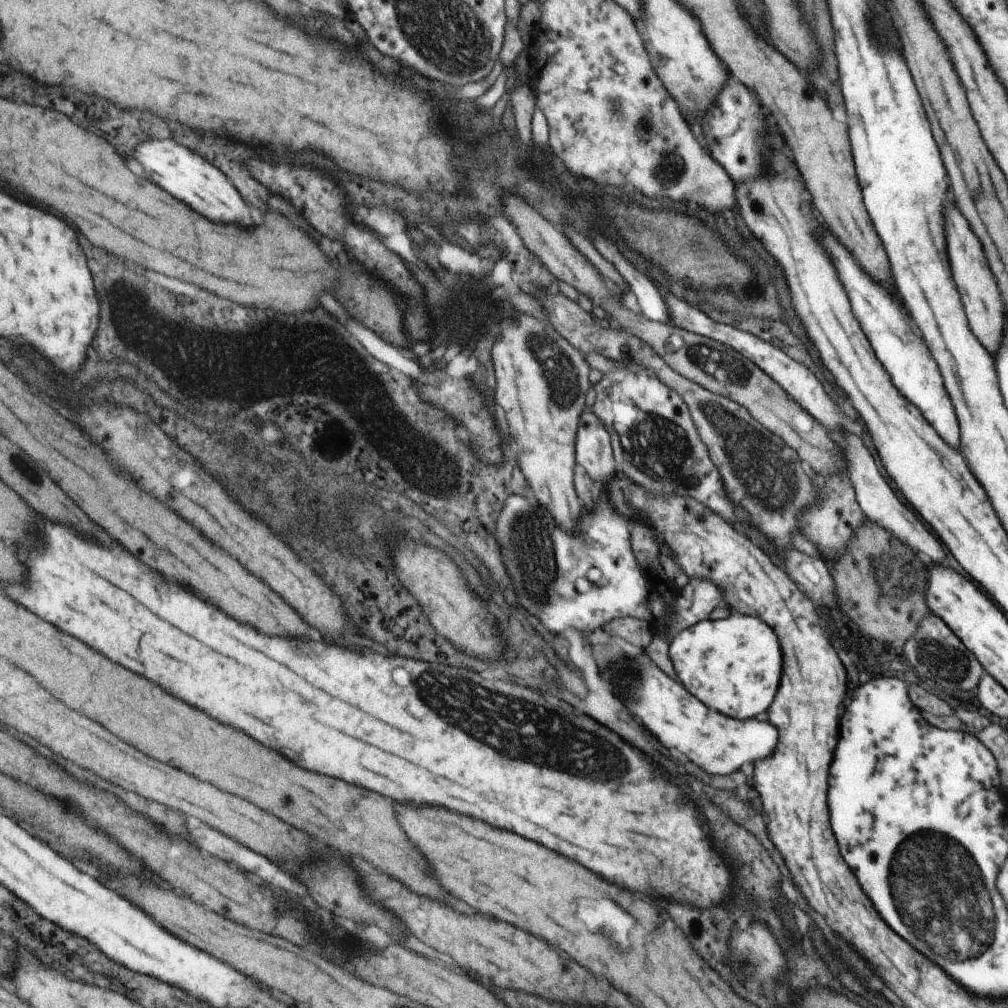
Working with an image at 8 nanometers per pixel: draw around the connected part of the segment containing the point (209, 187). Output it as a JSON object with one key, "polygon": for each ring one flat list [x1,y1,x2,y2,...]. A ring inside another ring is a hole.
{"polygon":[[175,140,145,142,145,146,137,148,135,158,145,166,145,170,153,176,153,180,161,188,169,190,173,196,181,198,183,202,189,202,189,206,201,210,201,214,205,214,207,218,213,218,213,222,241,224,243,228,255,226,251,208,247,206,239,190,233,186,233,182,229,182,229,178,219,168,215,168,213,164,209,164,189,148,177,144]]}

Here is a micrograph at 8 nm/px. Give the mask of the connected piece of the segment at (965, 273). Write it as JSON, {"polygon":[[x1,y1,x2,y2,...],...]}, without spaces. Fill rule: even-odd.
{"polygon":[[949,206,945,210,945,234,949,234,949,266,953,266,953,278,957,278,957,290,961,290,961,302,965,302,965,314,969,314,969,326,973,326,973,334,981,338,981,346,993,354,1003,336,1003,304,999,300,999,292,995,280,987,268,983,250,975,234,969,230,965,218,959,214,957,208]]}

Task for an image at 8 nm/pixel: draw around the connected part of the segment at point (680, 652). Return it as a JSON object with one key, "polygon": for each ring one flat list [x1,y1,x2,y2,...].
{"polygon":[[731,612,723,620,705,619,681,629,670,640,668,655,684,689,695,698,701,698,706,707,731,718,755,718,757,714,765,712,773,700,781,676,781,652,771,628,757,618,741,616,737,612]]}

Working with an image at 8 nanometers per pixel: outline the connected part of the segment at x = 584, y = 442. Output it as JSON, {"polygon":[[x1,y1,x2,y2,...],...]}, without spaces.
{"polygon":[[591,406,585,407,577,429,577,462,585,468,593,482,609,480,613,474,612,446,610,434,595,416]]}

